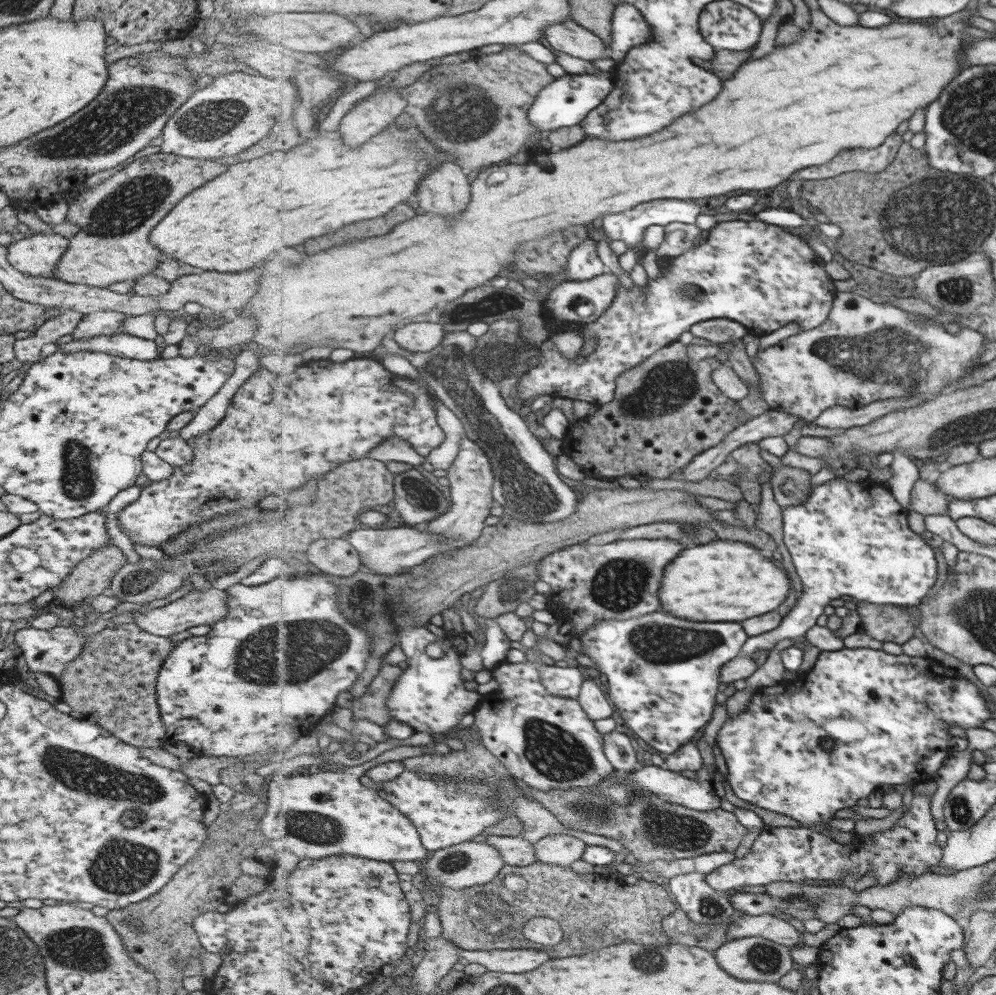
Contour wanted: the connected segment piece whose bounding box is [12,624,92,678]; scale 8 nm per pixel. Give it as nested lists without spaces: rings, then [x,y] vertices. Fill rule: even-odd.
[[[58,624],[50,630],[40,630],[32,626],[21,628],[12,638],[20,646],[21,654],[30,670],[45,672],[58,678],[67,662],[80,654],[83,644],[91,636],[80,633],[74,627]]]

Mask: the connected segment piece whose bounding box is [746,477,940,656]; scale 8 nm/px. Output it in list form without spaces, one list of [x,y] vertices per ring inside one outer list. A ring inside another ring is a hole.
[[[869,477],[861,482],[841,479],[831,480],[815,489],[810,501],[802,506],[789,506],[785,509],[785,543],[792,553],[797,571],[800,572],[805,589],[783,623],[771,633],[754,636],[746,644],[746,656],[754,656],[760,650],[776,649],[781,642],[791,638],[807,636],[818,624],[820,616],[826,614],[826,607],[832,600],[842,596],[852,596],[859,603],[873,602],[879,605],[904,605],[912,607],[921,605],[924,598],[936,586],[938,558],[936,548],[932,548],[921,534],[917,534],[908,520],[909,510],[902,505],[893,491],[884,484],[877,483]]]

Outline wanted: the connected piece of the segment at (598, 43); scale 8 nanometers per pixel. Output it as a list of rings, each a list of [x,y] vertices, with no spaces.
[[[574,19],[550,25],[546,36],[554,49],[575,57],[594,61],[610,56],[611,49],[606,41]]]

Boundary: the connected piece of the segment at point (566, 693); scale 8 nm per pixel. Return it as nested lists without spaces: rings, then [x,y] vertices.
[[[573,663],[568,667],[543,666],[545,685],[554,696],[578,699],[588,678],[584,669]]]

